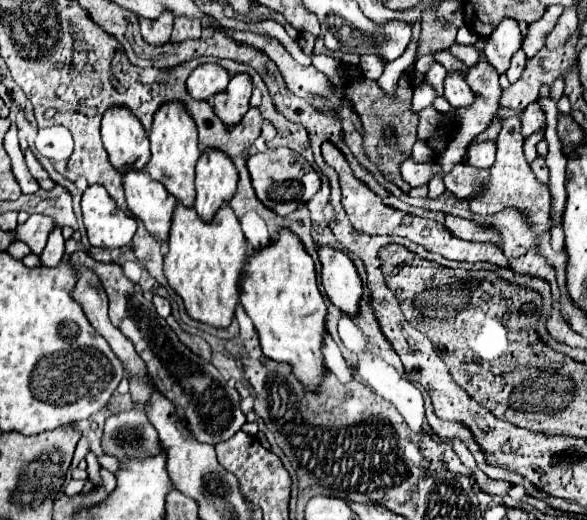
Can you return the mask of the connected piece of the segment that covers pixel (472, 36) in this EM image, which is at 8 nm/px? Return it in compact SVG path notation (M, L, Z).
M463 25L457 33L457 37L455 40L455 44L463 44L463 45L474 45L479 37L474 33L471 32L470 28Z

